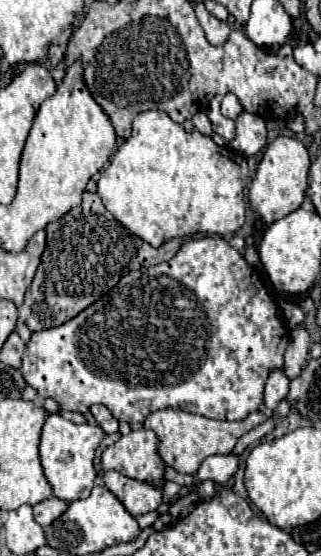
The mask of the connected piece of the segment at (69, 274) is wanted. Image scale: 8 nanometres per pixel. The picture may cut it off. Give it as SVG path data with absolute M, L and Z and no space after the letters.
M84 193L82 205L68 211L64 217L52 221L46 227L46 251L42 253L42 263L38 265L36 277L26 291L24 303L18 307L18 315L24 319L30 331L42 331L58 327L68 319L76 317L82 309L106 295L122 275L138 269L170 261L182 239L170 239L158 249L132 235L124 225L120 225L112 213L106 211L96 193Z

